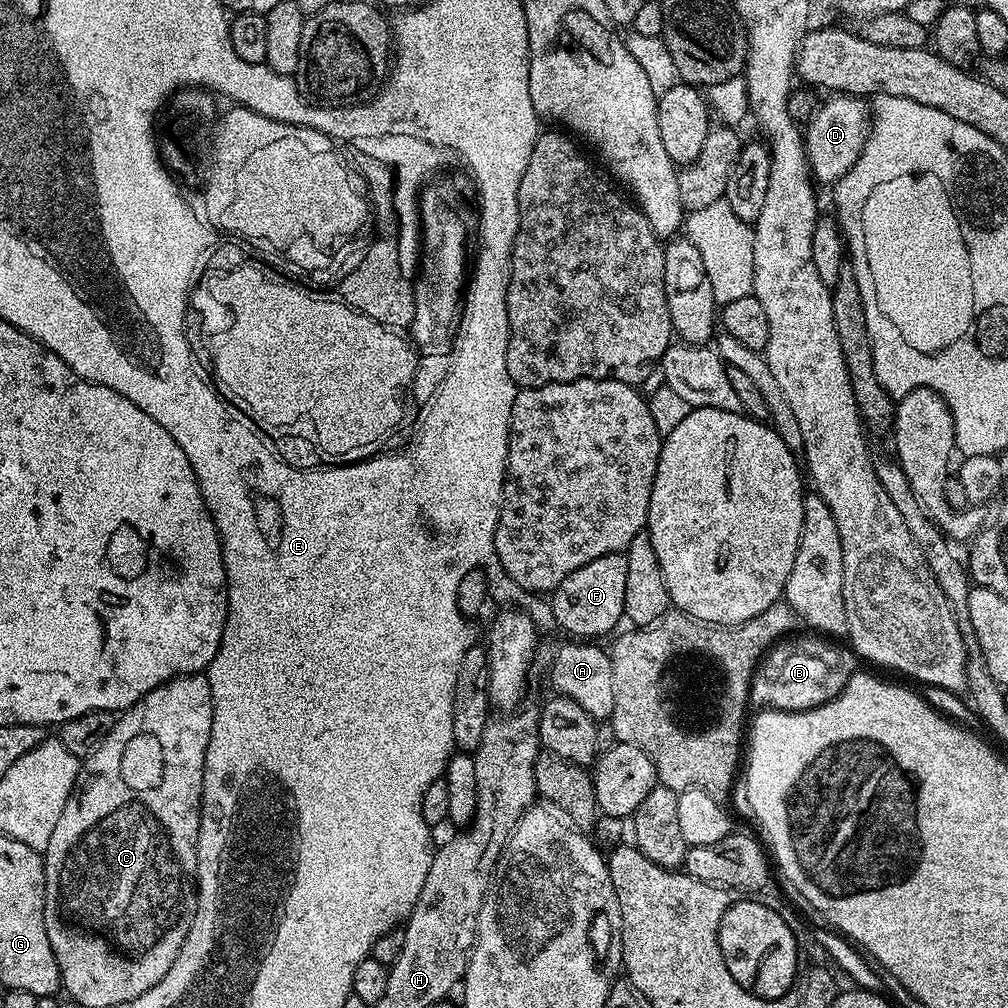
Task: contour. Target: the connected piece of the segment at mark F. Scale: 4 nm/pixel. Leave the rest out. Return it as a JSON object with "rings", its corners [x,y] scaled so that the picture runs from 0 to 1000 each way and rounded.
{"rings":[[[610,548],[609,550],[601,550],[597,554],[589,554],[589,558],[581,558],[581,562],[573,562],[573,565],[569,565],[569,569],[565,569],[562,573],[558,573],[558,577],[552,582],[552,586],[547,588],[546,596],[550,607],[550,616],[553,620],[557,619],[562,626],[564,627],[564,632],[567,633],[595,633],[591,631],[599,631],[602,627],[610,628],[612,626],[611,618],[614,615],[620,614],[619,598],[621,597],[621,551],[619,548]]]}

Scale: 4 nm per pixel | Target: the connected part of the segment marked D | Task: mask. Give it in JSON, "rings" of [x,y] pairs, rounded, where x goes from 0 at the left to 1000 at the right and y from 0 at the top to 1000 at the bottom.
{"rings":[[[825,93],[822,99],[813,104],[797,128],[798,148],[806,174],[814,184],[828,184],[847,165],[853,156],[863,130],[863,107],[854,96],[840,93]]]}

